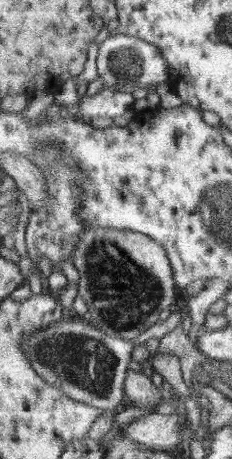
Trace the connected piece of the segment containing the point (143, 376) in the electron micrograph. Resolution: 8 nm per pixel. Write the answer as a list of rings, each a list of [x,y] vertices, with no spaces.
[[[128,370],[124,391],[128,399],[140,407],[154,407],[157,404],[158,387],[151,381],[148,370]]]

